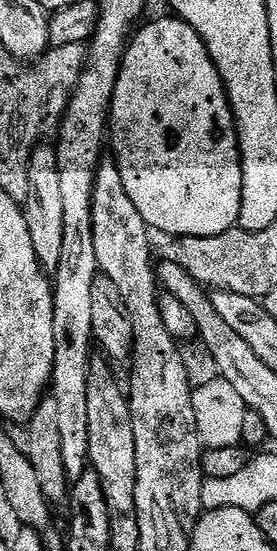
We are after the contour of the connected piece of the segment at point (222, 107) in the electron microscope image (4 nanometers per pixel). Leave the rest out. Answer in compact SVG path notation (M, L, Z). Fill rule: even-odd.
M176 16L157 18L154 22L146 21L132 35L125 47L125 57L121 60L119 80L113 93L113 108L109 112L108 133L111 135L112 157L119 168L119 176L123 176L123 188L127 188L127 196L131 196L131 204L139 208L139 216L143 216L145 225L150 231L161 234L173 234L174 239L187 236L219 236L223 232L234 229L239 220L239 204L243 196L243 172L241 171L241 149L237 143L237 122L233 118L233 110L229 107L229 93L225 90L223 80L203 44L203 40L186 22Z

